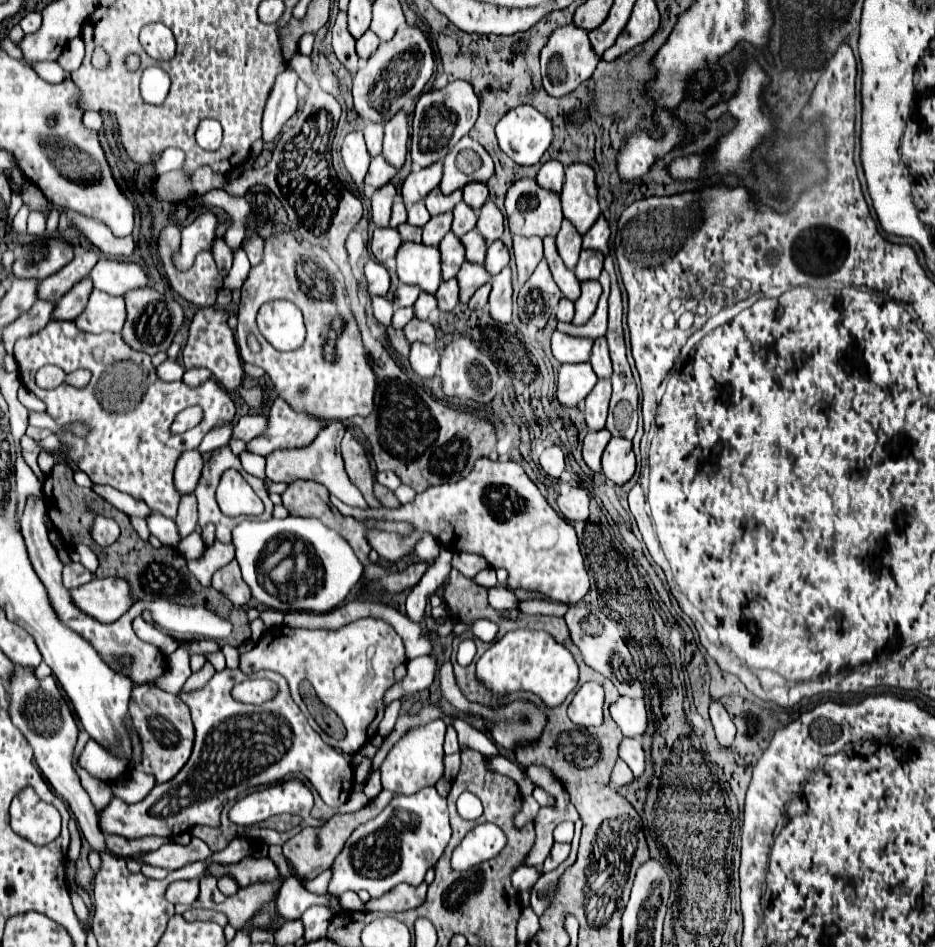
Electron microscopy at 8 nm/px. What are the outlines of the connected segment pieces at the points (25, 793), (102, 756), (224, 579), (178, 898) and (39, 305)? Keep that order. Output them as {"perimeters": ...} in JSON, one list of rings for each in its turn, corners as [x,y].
{"perimeters":[[[[22,790],[10,806],[12,830],[30,842],[42,846],[52,842],[60,834],[60,812],[42,802],[34,790]]],[[[88,740],[86,748],[80,754],[78,764],[104,782],[112,782],[128,770],[126,760],[114,758],[110,752],[102,750],[102,746],[98,746],[98,742],[94,742],[94,740]]],[[[232,560],[230,564],[226,564],[224,568],[220,568],[214,574],[212,588],[222,592],[234,606],[246,606],[248,600],[252,598],[250,588],[246,586],[246,582],[244,582],[244,578],[240,574],[238,560]]],[[[180,880],[170,884],[170,888],[166,890],[166,898],[172,904],[190,906],[198,898],[198,880]]],[[[38,300],[32,310],[28,310],[26,314],[22,314],[16,322],[12,322],[10,326],[4,328],[2,332],[2,340],[4,340],[4,346],[6,346],[6,352],[12,354],[12,348],[14,348],[14,342],[22,336],[32,336],[36,334],[38,330],[42,330],[52,318],[50,314],[54,312],[54,306],[52,302],[42,302]]]]}

